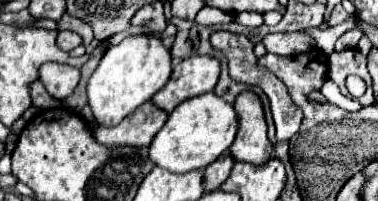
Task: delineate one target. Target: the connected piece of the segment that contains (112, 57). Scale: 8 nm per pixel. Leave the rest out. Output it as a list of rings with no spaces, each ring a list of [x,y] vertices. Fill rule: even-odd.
[[[130,36],[118,46],[108,48],[86,86],[94,122],[98,126],[116,126],[138,106],[148,102],[168,82],[172,72],[170,60],[170,52],[162,40],[154,36]]]

